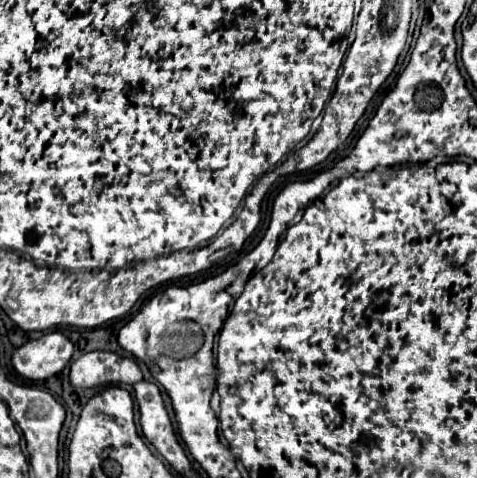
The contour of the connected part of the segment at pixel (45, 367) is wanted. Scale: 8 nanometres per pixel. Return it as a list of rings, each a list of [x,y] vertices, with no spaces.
[[[51,331],[17,347],[13,351],[11,365],[25,379],[45,381],[63,371],[71,361],[73,349],[73,343],[63,333]]]

